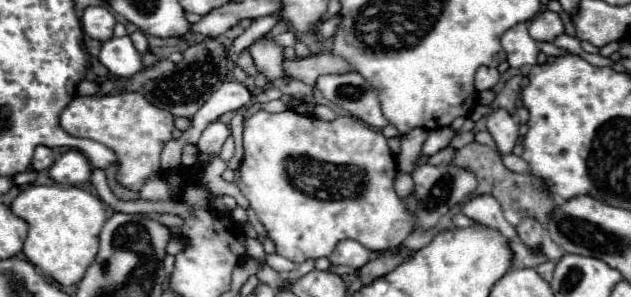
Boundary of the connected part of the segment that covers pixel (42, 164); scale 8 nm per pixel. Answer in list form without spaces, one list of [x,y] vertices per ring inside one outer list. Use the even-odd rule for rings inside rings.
[[[37,146],[35,148],[35,154],[33,154],[33,170],[47,170],[51,164],[55,162],[55,156],[53,156],[53,150],[47,148],[47,146]]]

